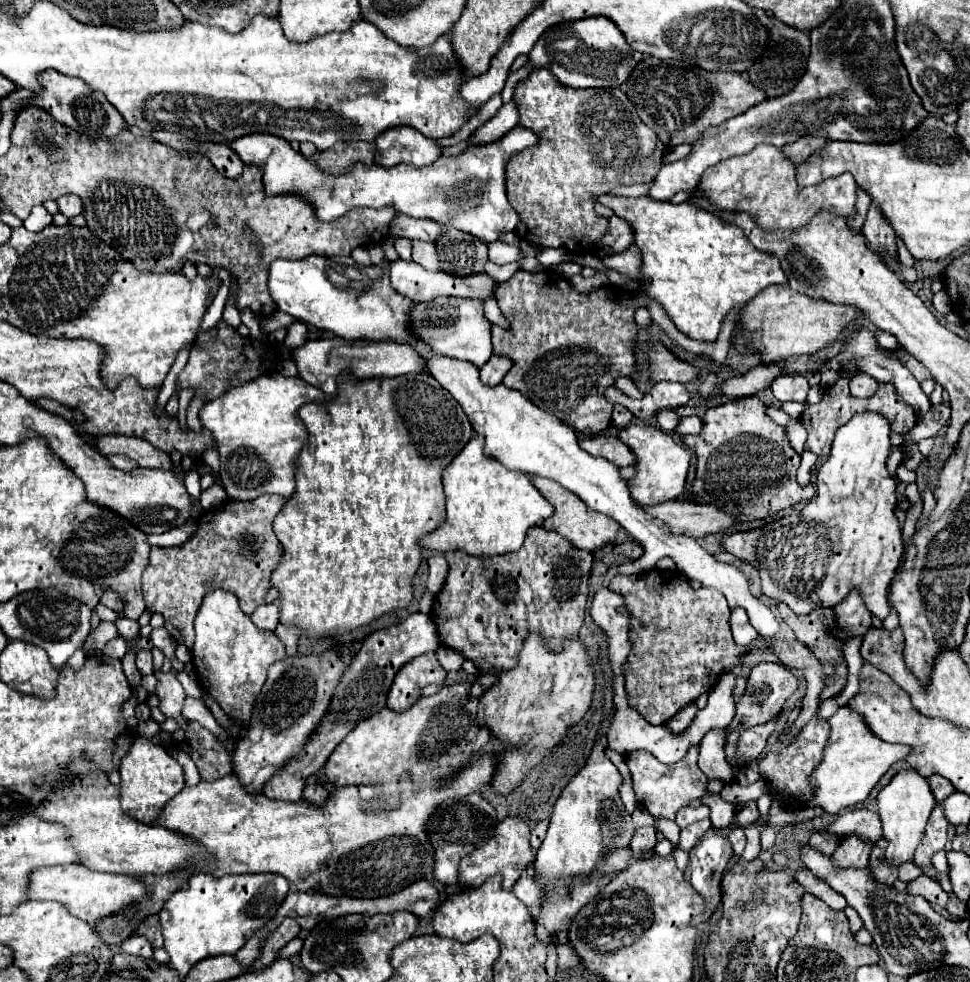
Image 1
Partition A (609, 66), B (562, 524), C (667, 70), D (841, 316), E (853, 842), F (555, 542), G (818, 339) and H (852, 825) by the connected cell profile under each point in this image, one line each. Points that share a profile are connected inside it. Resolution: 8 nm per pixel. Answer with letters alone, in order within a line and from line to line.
A
B
C
D G
E
F
H

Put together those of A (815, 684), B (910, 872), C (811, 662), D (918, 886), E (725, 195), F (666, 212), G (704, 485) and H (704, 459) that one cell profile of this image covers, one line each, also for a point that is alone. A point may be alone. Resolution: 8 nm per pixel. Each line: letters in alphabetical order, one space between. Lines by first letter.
A C
B
D
E
F
G H

